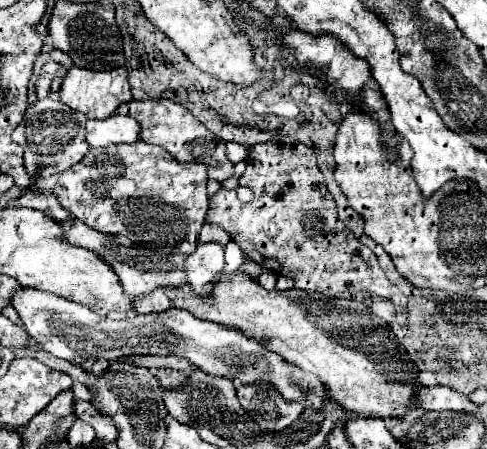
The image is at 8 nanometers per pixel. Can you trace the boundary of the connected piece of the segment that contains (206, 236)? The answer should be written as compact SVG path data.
M202 226L202 232L200 232L200 242L220 242L222 246L226 246L230 240L228 232L222 232L222 228L218 226Z

